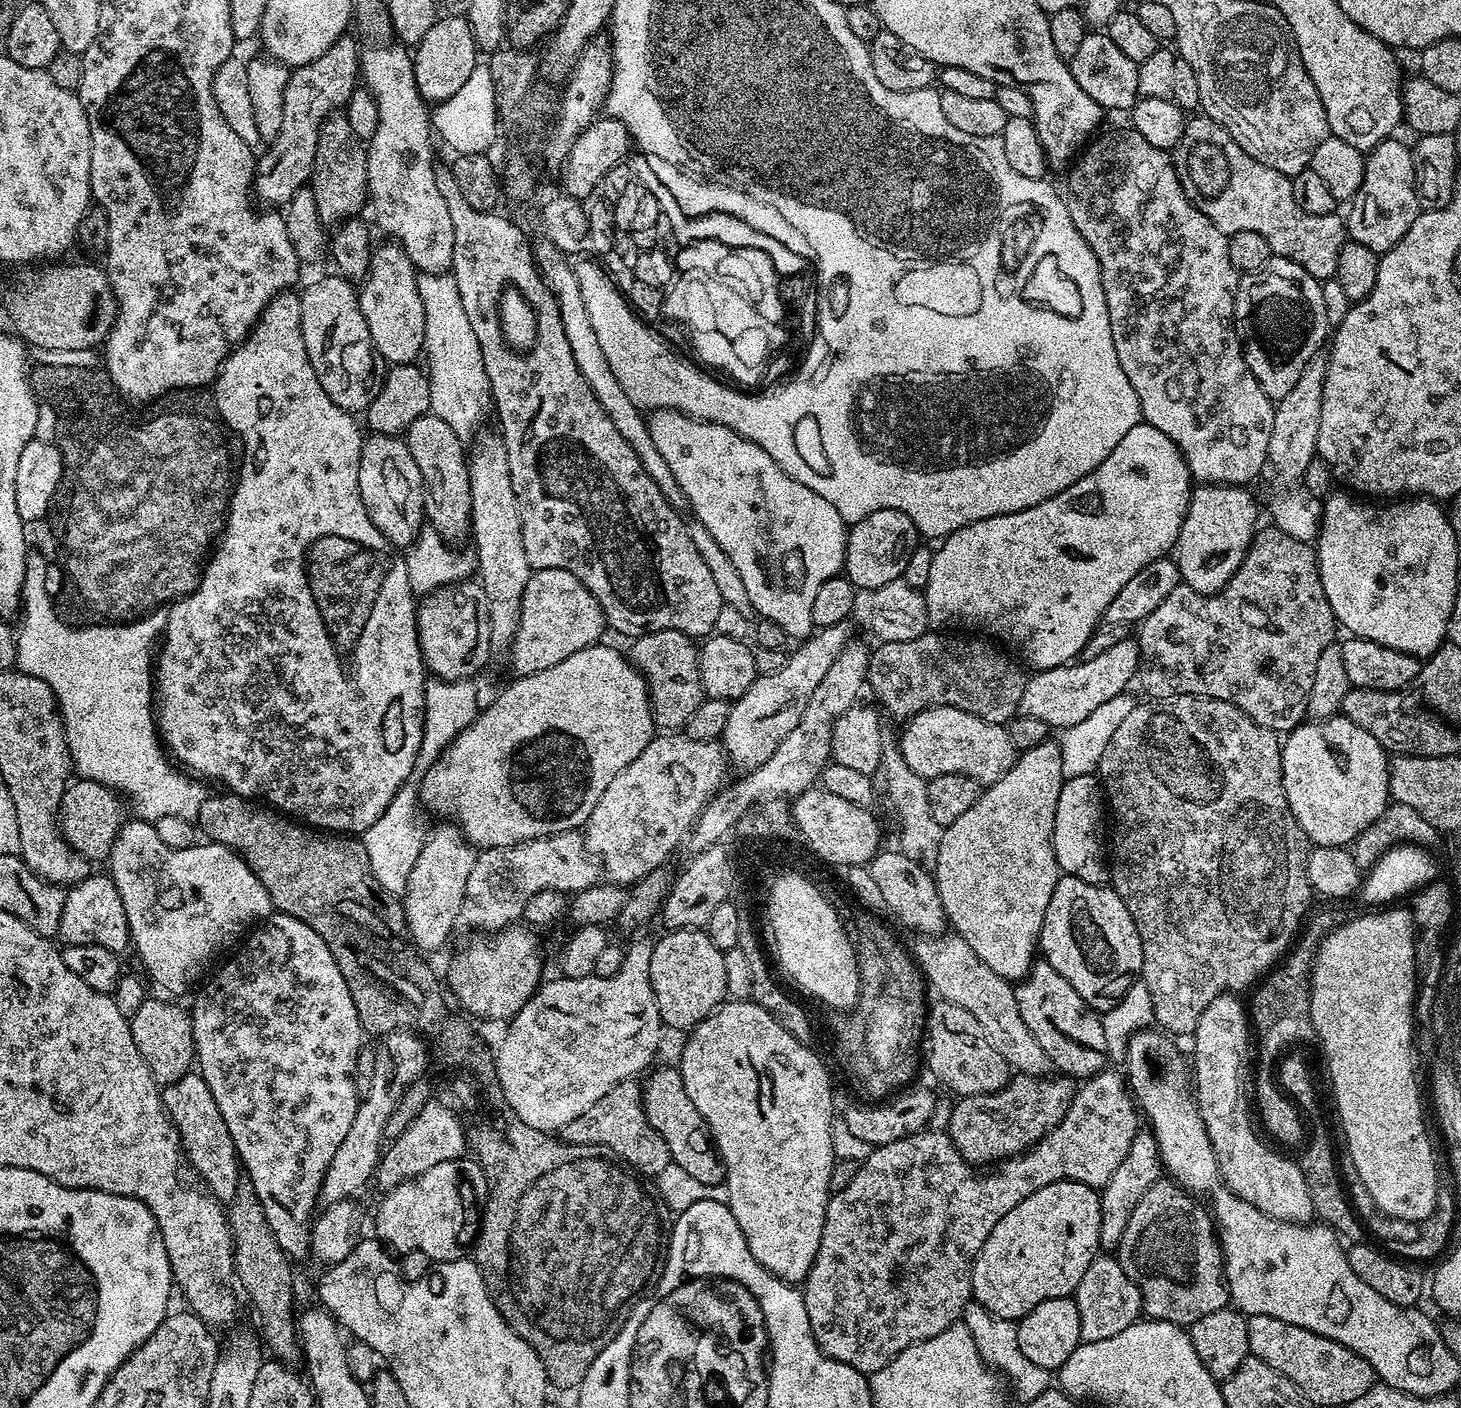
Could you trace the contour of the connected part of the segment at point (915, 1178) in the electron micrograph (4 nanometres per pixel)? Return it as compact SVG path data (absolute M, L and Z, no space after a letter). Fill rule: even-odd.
M1105 1070L1096 1073L1095 1076L1087 1077L1077 1087L1076 1095L1072 1097L1062 1122L1058 1122L1058 1126L1054 1126L1052 1132L1027 1152L1021 1152L1020 1155L1013 1156L1011 1160L1001 1160L991 1170L985 1171L988 1172L985 1176L980 1173L983 1171L968 1164L962 1158L962 1154L958 1154L954 1142L944 1130L916 1132L912 1136L898 1138L898 1142L873 1147L869 1156L859 1161L857 1168L860 1169L849 1178L848 1185L841 1192L833 1191L829 1195L826 1218L822 1226L822 1242L818 1246L818 1254L814 1258L812 1268L808 1271L808 1279L802 1288L806 1314L810 1318L810 1326L817 1346L832 1360L846 1362L846 1366L854 1366L854 1370L871 1374L882 1366L886 1366L889 1360L893 1360L911 1344L926 1338L934 1338L934 1334L942 1334L942 1330L957 1323L964 1315L965 1306L972 1300L972 1264L976 1260L976 1255L982 1250L986 1238L990 1238L990 1230L994 1230L994 1226L998 1226L998 1222L1002 1222L1002 1218L1006 1218L1006 1214L1010 1214L1010 1210L1014 1210L1014 1206L1018 1206L1022 1198L1030 1198L1034 1190L1042 1190L1042 1186L1050 1186L1059 1180L1073 1180L1099 1190L1106 1186L1106 1182L1110 1182L1114 1170L1118 1170L1122 1158L1126 1158L1126 1150L1130 1150L1130 1142L1134 1142L1136 1133L1141 1131L1142 1120L1138 1115L1138 1105L1129 1085L1121 1073L1120 1076L1116 1072Z

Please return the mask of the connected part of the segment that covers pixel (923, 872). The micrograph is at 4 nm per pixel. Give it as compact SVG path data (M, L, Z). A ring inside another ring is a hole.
M881 850L866 866L881 890L885 909L889 913L892 911L910 931L920 932L916 934L924 938L936 938L945 931L946 917L942 898L936 889L936 877L929 869L906 858L899 850Z

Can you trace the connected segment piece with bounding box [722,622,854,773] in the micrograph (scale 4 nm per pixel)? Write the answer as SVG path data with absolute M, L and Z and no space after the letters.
M851 623L838 626L826 626L813 631L812 635L795 645L796 653L789 655L786 666L782 670L774 670L774 674L757 675L756 680L738 699L731 701L726 718L726 726L722 737L722 747L729 765L740 768L741 773L753 772L774 750L778 750L778 742L798 726L798 718L802 718L802 710L806 710L806 702L810 702L810 694L814 694L814 686L826 678L826 670L830 670L834 658L853 639Z

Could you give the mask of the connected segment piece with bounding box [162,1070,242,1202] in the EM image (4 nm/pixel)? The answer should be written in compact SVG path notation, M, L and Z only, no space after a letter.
M193 1070L178 1078L178 1082L163 1085L162 1095L164 1108L180 1135L187 1167L189 1164L200 1175L199 1183L211 1192L214 1199L231 1202L242 1183L242 1165L230 1138L230 1130L226 1130L226 1122L218 1110L218 1102L214 1102L214 1094L210 1094L210 1086L206 1086L199 1071Z

